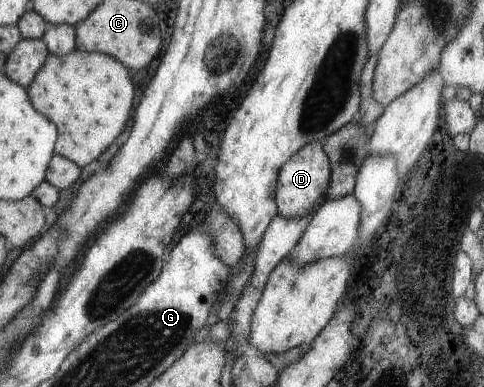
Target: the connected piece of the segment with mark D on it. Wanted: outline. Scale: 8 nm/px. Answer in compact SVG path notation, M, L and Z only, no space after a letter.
M321 142L305 145L299 149L281 168L278 175L277 191L275 193L278 215L285 219L299 219L305 215L314 215L321 197L327 197L331 179L331 167Z

